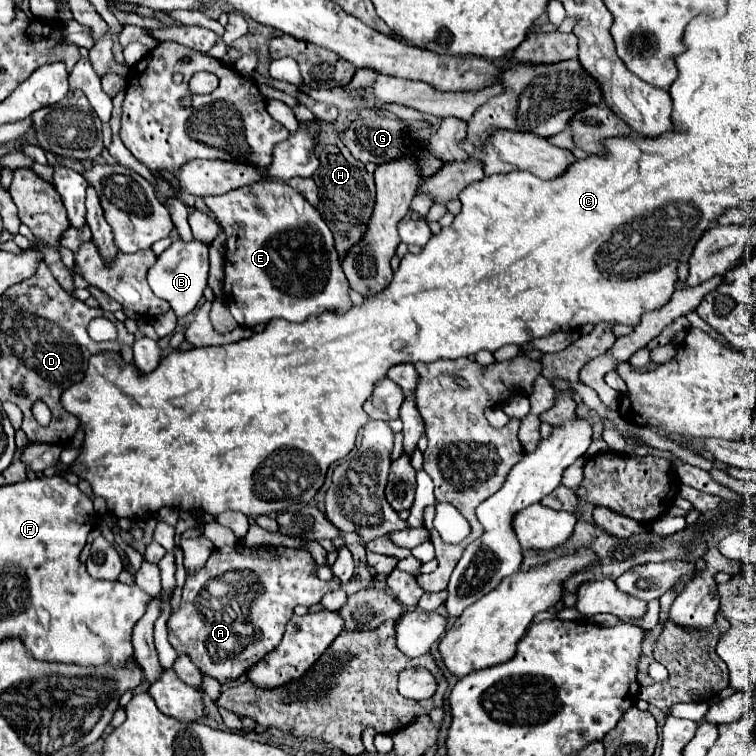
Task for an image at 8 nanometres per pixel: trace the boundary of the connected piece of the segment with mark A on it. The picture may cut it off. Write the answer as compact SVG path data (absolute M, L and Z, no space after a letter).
M280 545L278 559L274 561L256 557L256 551L250 547L214 549L204 567L186 577L180 607L168 619L170 645L178 655L188 655L202 673L218 679L220 683L238 679L252 665L256 665L258 659L264 659L270 651L276 649L296 605L316 605L326 591L338 589L338 581L316 579L316 575L312 573L312 565L312 555L302 547L290 549Z

